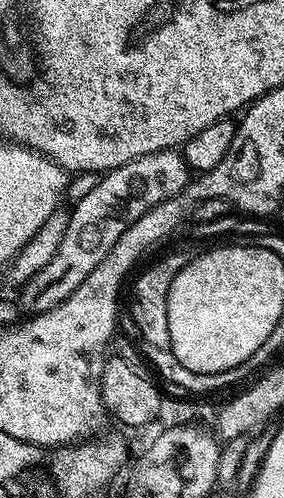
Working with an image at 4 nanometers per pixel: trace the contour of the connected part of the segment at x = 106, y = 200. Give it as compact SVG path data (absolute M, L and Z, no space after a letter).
M176 150L146 154L125 164L109 167L101 175L98 186L94 186L94 190L90 190L90 194L86 194L86 198L71 209L58 254L54 254L54 258L50 258L50 262L46 262L46 266L42 266L42 270L38 270L38 274L34 274L34 278L27 280L19 289L21 309L28 314L49 312L70 298L70 294L86 282L90 270L94 270L94 266L110 254L114 242L118 242L118 238L122 238L122 234L126 234L126 230L134 226L146 210L174 198L189 182L188 163Z

